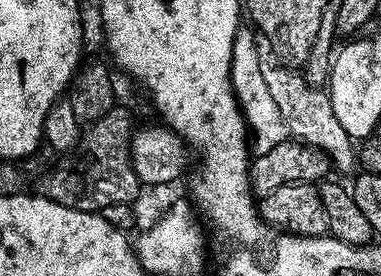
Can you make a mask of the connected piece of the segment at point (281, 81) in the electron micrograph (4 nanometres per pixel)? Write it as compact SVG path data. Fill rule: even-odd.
M265 37L259 38L258 49L261 72L264 73L265 84L276 101L280 114L287 123L289 134L300 143L307 143L317 151L323 151L327 160L338 171L350 171L356 167L356 143L348 133L344 133L336 112L332 109L329 94L321 87L313 87L305 79L301 70L279 60L274 47Z

